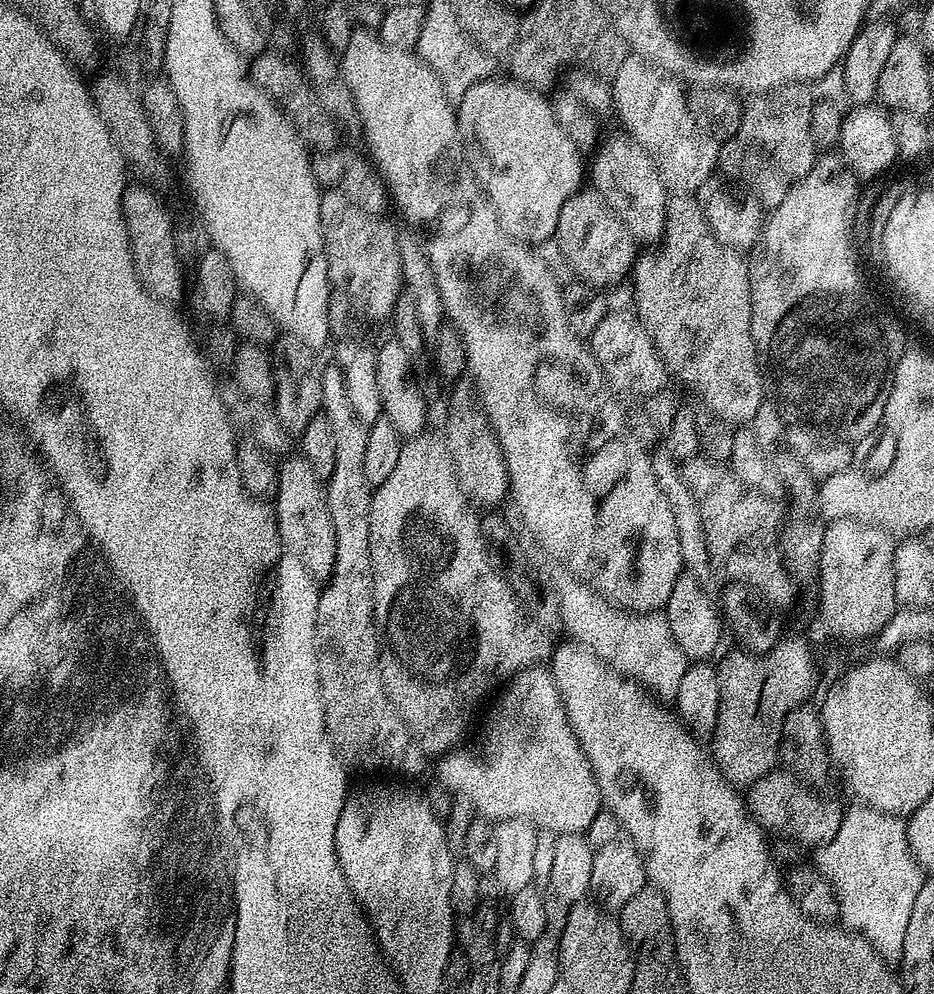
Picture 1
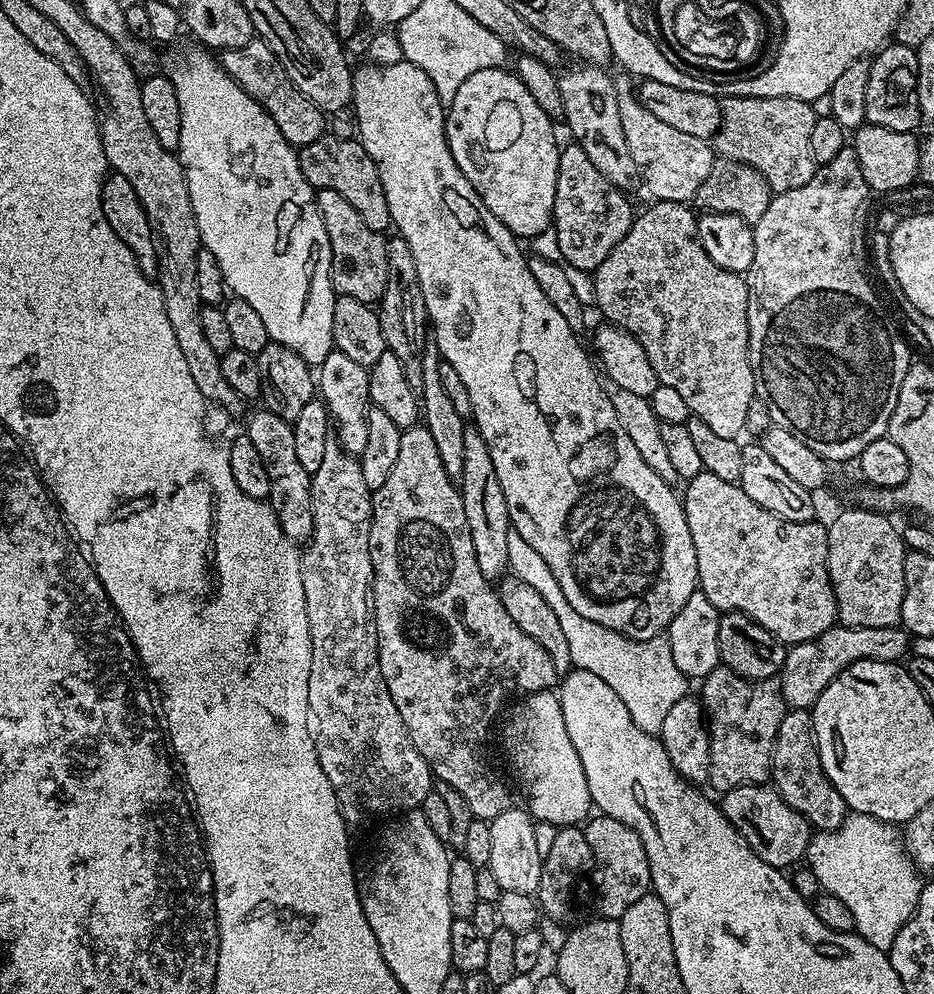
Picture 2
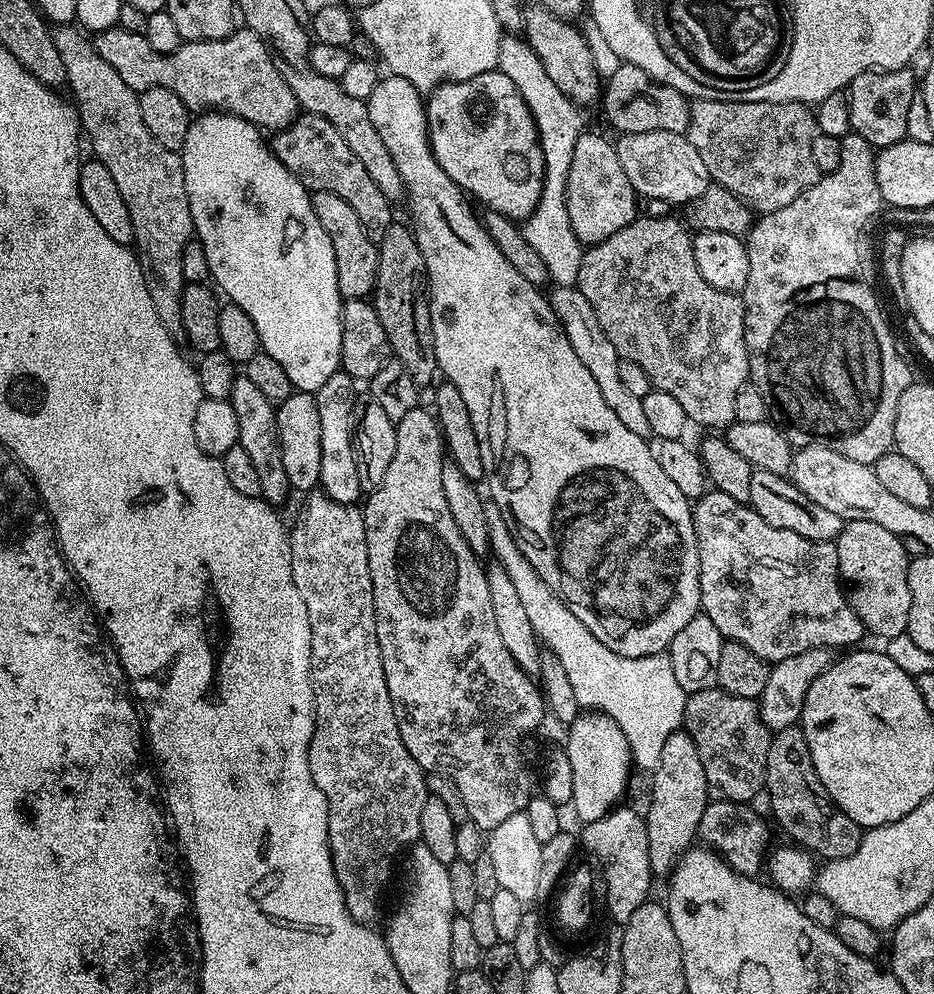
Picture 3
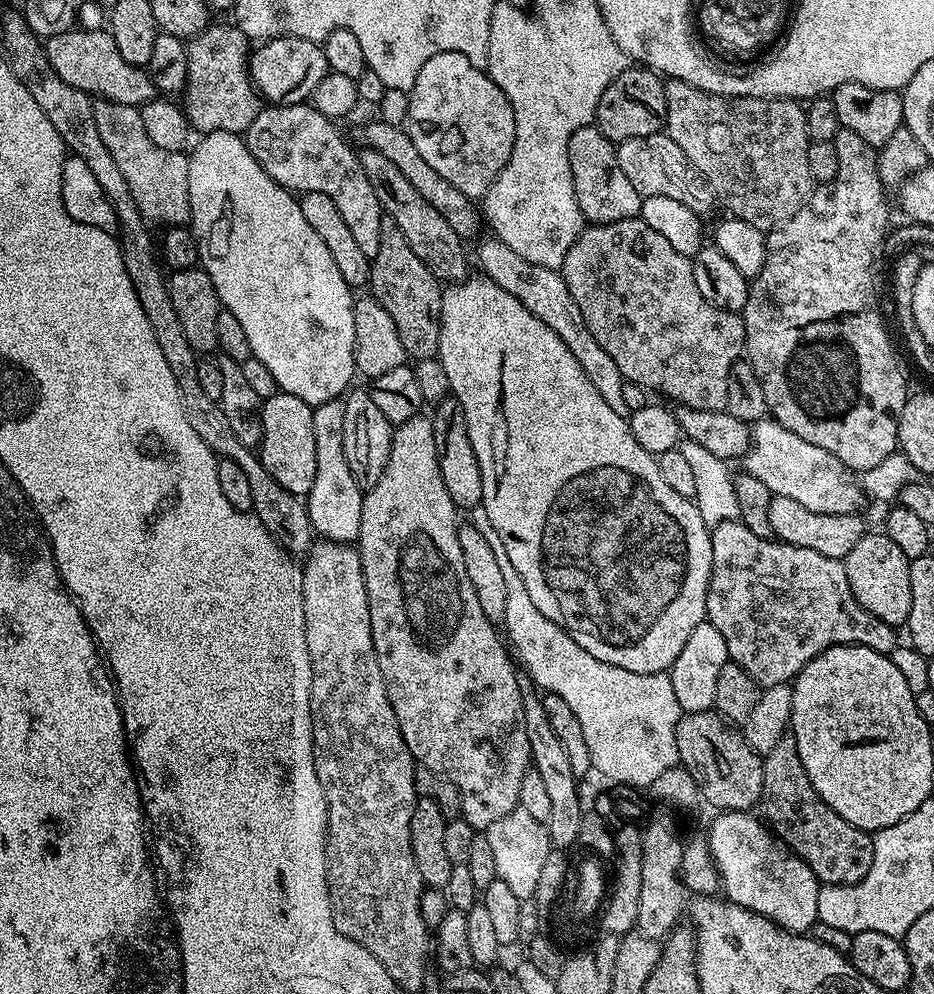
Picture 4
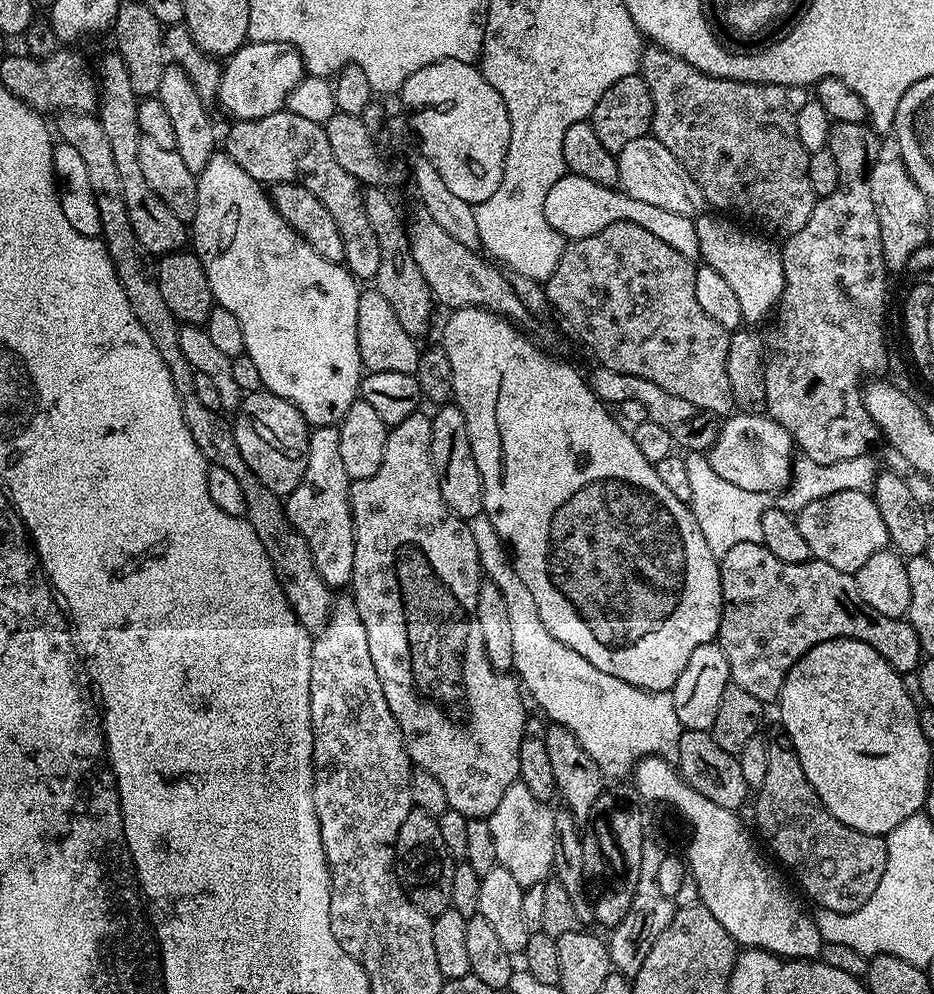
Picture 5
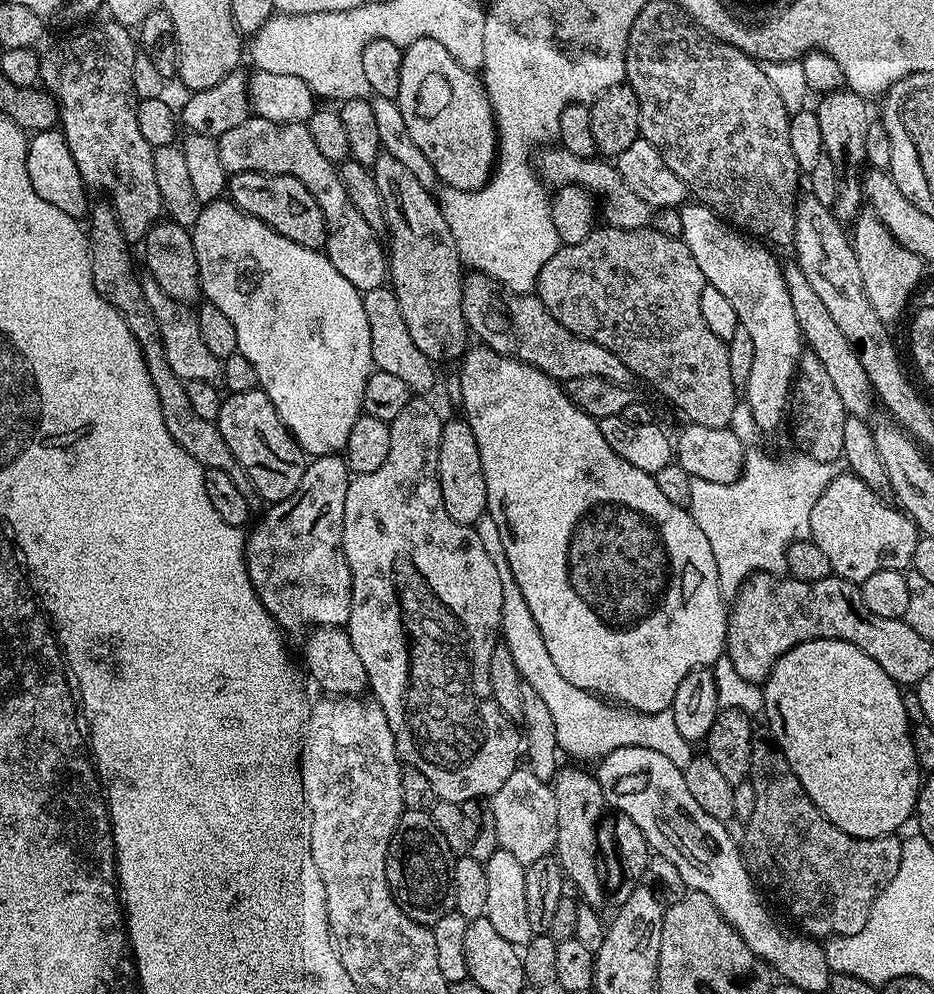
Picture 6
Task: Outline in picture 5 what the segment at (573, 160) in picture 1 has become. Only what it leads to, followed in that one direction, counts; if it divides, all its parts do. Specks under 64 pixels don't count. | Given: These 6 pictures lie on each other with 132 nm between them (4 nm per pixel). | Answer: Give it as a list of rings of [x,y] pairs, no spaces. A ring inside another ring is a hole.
[[[439,60],[430,66],[422,66],[422,70],[410,74],[407,82],[400,87],[398,99],[404,103],[404,108],[408,111],[408,120],[412,123],[417,138],[420,139],[419,151],[431,162],[434,170],[438,170],[438,174],[442,174],[442,182],[446,182],[450,194],[455,194],[458,198],[466,201],[467,204],[475,206],[481,204],[486,198],[490,198],[490,194],[494,194],[494,190],[498,190],[498,182],[502,182],[502,174],[504,173],[506,150],[510,146],[510,114],[506,114],[506,102],[502,102],[502,94],[498,94],[498,90],[494,90],[494,86],[490,86],[490,82],[486,82],[484,73],[480,71],[476,64],[467,64],[457,60]]]

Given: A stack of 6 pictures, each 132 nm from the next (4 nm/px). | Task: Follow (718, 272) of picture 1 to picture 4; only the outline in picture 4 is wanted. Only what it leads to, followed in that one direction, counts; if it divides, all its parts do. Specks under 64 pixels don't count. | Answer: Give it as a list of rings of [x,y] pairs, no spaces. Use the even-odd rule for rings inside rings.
[[[641,218],[630,220],[619,220],[609,224],[593,224],[585,227],[580,237],[566,250],[566,258],[562,275],[566,286],[570,286],[570,294],[574,294],[574,302],[578,302],[578,310],[582,310],[582,318],[586,318],[586,326],[590,326],[590,334],[602,345],[602,350],[614,358],[618,370],[624,375],[625,381],[629,384],[639,384],[641,388],[649,393],[661,392],[672,400],[677,400],[677,405],[694,410],[714,410],[715,412],[725,411],[727,406],[727,378],[730,377],[730,370],[734,364],[741,359],[745,351],[744,346],[744,318],[739,312],[727,312],[718,306],[710,306],[702,293],[698,291],[698,282],[694,282],[694,270],[689,257],[683,256],[666,238],[662,238],[657,231],[652,230]]]

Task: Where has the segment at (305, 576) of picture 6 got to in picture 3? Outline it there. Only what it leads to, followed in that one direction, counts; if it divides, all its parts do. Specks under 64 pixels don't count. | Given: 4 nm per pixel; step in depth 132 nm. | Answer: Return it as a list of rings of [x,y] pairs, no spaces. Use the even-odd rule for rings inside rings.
[[[341,370],[330,374],[330,379],[315,392],[318,402],[318,414],[322,425],[322,474],[319,487],[323,495],[334,502],[356,504],[362,493],[358,474],[356,473],[356,398],[358,395],[357,381],[347,372]]]

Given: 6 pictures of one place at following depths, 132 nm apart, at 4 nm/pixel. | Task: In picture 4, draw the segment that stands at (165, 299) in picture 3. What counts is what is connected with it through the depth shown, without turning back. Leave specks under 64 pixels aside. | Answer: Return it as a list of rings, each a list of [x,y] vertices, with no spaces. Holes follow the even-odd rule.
[[[97,99],[92,109],[98,134],[106,150],[110,150],[110,158],[114,158],[118,170],[122,170],[126,186],[130,186],[130,194],[134,194],[134,202],[138,202],[138,210],[145,221],[163,226],[187,225],[192,219],[188,156],[184,152],[162,150],[162,146],[157,146],[146,134],[146,126],[142,126],[139,107]]]

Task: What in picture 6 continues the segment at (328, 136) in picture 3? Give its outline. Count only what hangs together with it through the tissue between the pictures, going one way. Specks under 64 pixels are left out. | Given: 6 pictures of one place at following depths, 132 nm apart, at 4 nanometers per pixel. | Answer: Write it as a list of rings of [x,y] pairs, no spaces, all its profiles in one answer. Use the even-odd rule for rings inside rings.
[[[252,114],[219,136],[216,145],[218,158],[222,158],[222,166],[230,174],[265,172],[298,178],[298,182],[314,194],[314,202],[318,202],[318,210],[322,210],[322,218],[326,222],[326,242],[322,251],[334,270],[338,270],[338,274],[342,274],[342,278],[346,278],[346,282],[361,294],[385,287],[389,279],[389,257],[385,245],[378,233],[370,230],[362,214],[354,210],[354,202],[350,202],[350,194],[346,194],[346,186],[342,186],[339,167],[318,151],[307,123],[275,124]]]

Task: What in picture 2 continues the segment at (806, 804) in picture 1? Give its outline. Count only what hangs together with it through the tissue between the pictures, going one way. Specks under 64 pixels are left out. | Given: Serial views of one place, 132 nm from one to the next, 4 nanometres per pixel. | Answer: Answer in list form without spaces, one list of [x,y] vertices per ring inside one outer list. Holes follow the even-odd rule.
[[[771,783],[738,786],[723,793],[718,803],[724,811],[724,817],[734,825],[738,834],[742,834],[742,838],[746,838],[750,850],[754,850],[754,854],[758,854],[762,862],[788,870],[799,865],[807,857],[808,843],[812,841],[814,829],[806,817],[798,814],[798,810],[786,806],[786,802]]]

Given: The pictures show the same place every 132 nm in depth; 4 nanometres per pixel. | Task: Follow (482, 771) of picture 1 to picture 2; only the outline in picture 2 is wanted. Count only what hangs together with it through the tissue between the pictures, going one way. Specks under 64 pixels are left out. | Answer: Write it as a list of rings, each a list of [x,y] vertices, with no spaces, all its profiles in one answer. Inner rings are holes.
[[[552,690],[530,692],[517,699],[511,708],[512,713],[504,724],[504,748],[524,787],[524,796],[528,799],[527,812],[541,824],[576,826],[587,821],[594,808],[590,786],[586,786],[582,758],[578,758],[574,742],[570,742],[559,695]]]

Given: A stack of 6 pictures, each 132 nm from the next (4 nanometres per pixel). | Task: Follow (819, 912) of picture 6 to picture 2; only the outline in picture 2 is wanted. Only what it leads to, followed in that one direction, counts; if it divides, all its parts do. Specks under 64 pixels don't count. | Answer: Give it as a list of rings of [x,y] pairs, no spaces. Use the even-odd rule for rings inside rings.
[[[802,708],[785,711],[772,751],[770,783],[778,790],[786,806],[798,810],[798,814],[806,817],[813,829],[832,832],[835,828],[840,828],[850,814],[848,803],[842,794],[838,794],[838,790],[834,790],[830,778],[826,778],[826,770],[822,770],[811,711]]]

